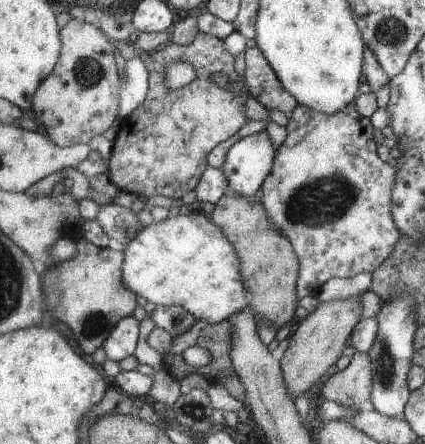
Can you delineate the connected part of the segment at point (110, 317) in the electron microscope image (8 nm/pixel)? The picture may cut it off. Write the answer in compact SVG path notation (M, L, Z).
M77 234L78 254L60 261L41 273L46 310L65 323L82 351L91 355L114 329L115 322L127 317L141 302L122 282L122 251L100 248Z

